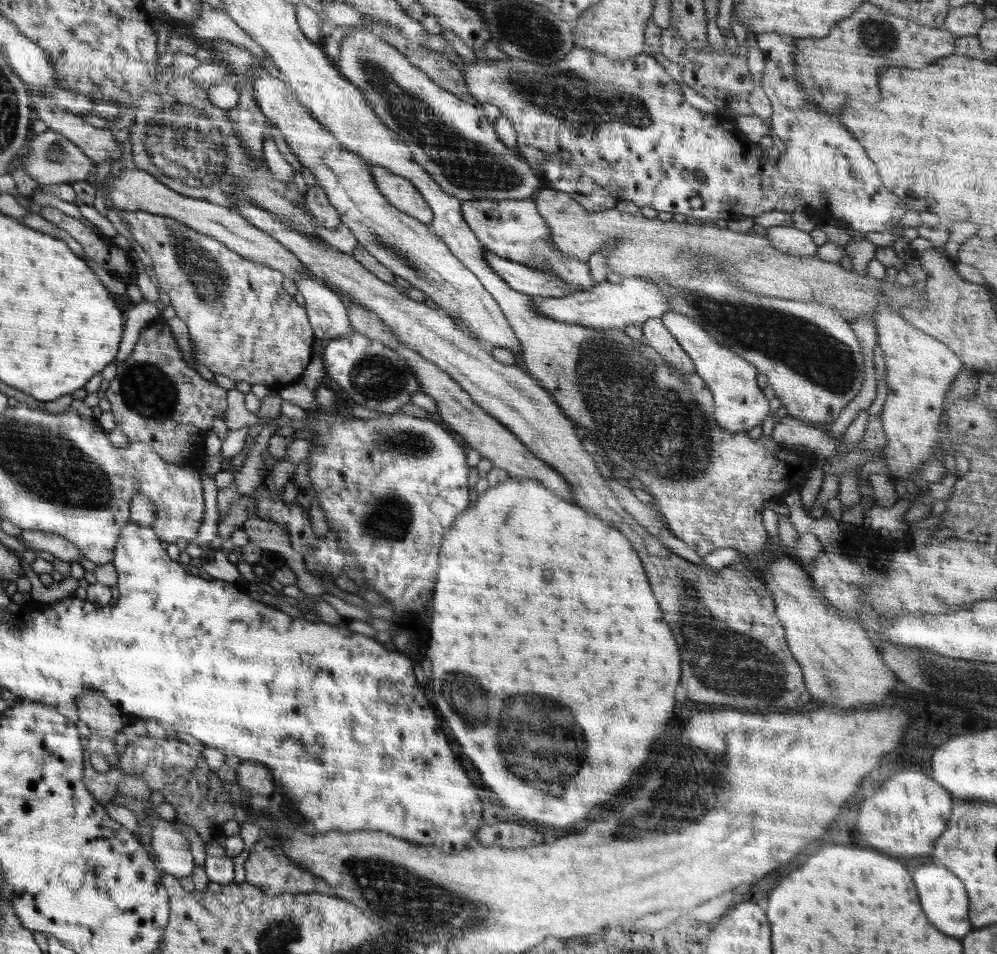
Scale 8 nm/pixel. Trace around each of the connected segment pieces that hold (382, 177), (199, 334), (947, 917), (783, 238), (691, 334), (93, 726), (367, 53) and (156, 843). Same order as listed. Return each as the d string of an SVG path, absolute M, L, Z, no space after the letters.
M371 165L371 175L382 196L398 210L428 224L433 219L433 210L420 191L403 176L392 174L388 168Z
M124 211L128 230L151 257L160 288L170 297L178 317L188 327L193 356L214 374L237 382L286 386L296 381L308 367L315 336L305 308L299 306L282 287L284 275L266 264L252 262L224 247L218 240L204 236L167 216L146 211Z
M924 864L914 872L914 884L918 888L922 910L932 922L932 926L936 926L940 932L954 938L962 938L972 930L968 922L970 902L968 902L964 884L952 872L948 872L948 868L944 868L942 864Z
M774 226L766 230L766 238L773 248L798 257L817 256L817 246L808 233L798 228Z
M677 312L664 313L662 324L678 341L683 351L692 359L696 375L700 376L713 396L714 418L716 424L730 432L750 431L762 425L770 412L768 399L757 383L758 371L747 360L734 354L729 348L712 340L711 336L691 318Z
M89 690L76 700L79 720L85 722L92 733L115 739L123 731L123 714L101 692Z
M365 26L341 42L336 67L356 85L380 120L409 146L413 159L460 203L468 200L522 200L541 189L534 167L498 138L480 104L468 104L443 89L393 46Z
M158 819L151 826L152 850L162 873L177 877L191 876L195 867L190 842L174 829L174 823Z

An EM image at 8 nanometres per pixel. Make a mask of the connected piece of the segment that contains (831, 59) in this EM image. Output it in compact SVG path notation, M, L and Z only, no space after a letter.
M866 1L850 18L840 20L826 38L795 39L795 77L806 91L805 99L837 120L840 110L836 108L840 108L844 100L852 98L874 104L880 98L878 72L882 68L892 64L924 68L936 59L954 55L956 38L948 31L944 26L932 28L918 25Z

